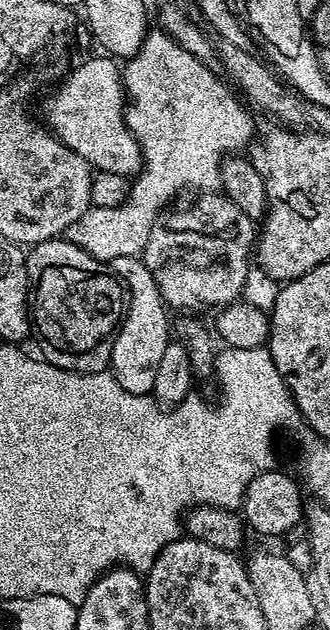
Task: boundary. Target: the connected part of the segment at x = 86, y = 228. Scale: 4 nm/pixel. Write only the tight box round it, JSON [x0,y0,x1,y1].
[65,28,255,263]

